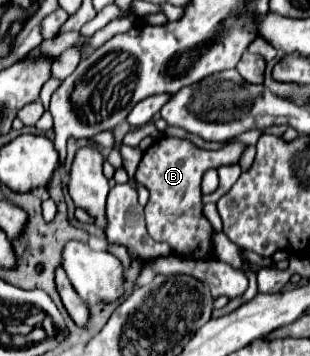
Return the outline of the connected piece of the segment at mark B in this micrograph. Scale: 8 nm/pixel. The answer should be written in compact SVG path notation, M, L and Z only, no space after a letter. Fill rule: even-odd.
M163 136L145 150L135 180L149 190L149 202L145 206L147 232L155 242L167 242L175 256L193 260L215 258L213 226L203 214L201 202L201 178L205 170L219 168L223 164L239 162L245 144L229 142L221 150L203 150L193 146L189 140Z

